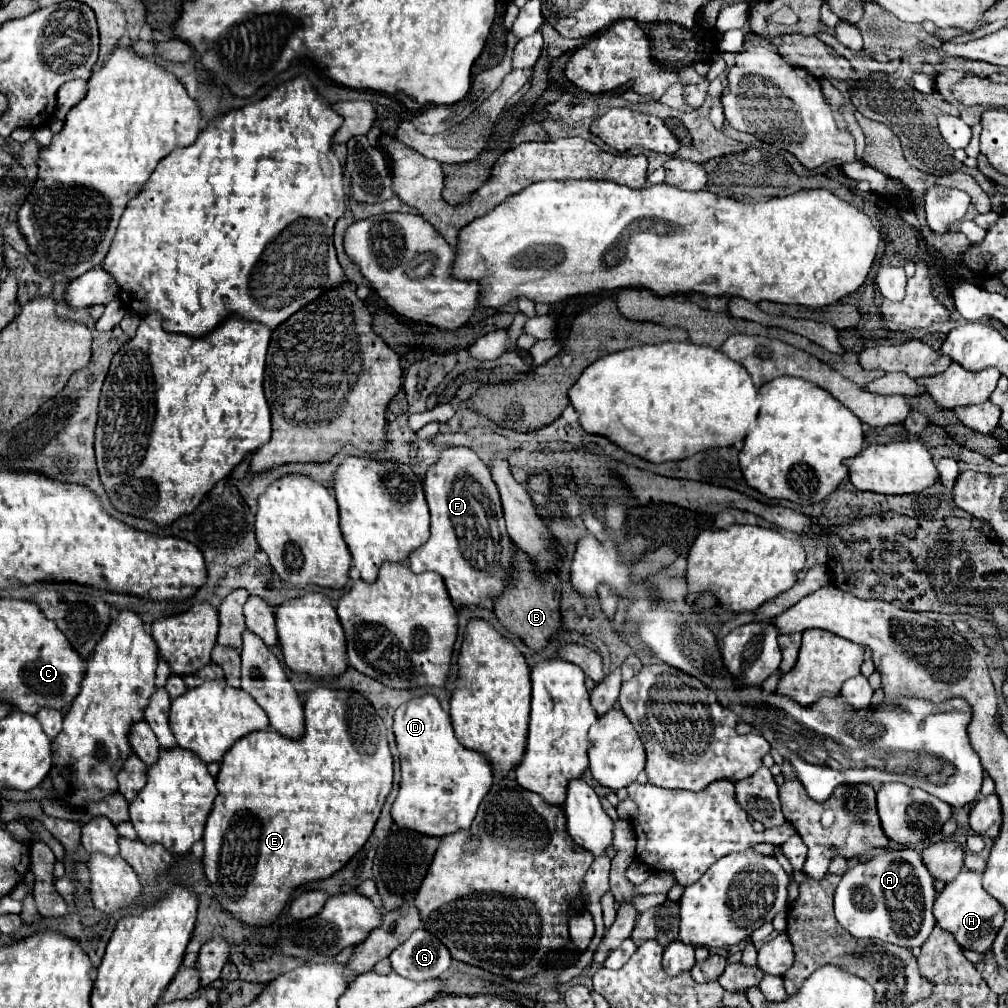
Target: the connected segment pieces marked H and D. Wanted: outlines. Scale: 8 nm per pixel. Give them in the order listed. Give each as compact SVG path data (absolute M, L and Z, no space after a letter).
M963 868L959 876L943 888L943 892L935 900L933 912L935 912L937 924L943 930L951 932L961 948L969 948L975 952L987 952L991 948L1007 916L1007 910L1003 908L1003 904L999 904L997 900L993 900L989 892L985 892L981 884L981 874L967 868Z
M431 694L401 704L395 710L393 732L401 756L401 788L391 808L393 820L399 826L425 832L427 836L447 836L469 828L481 800L493 784L489 758L459 744L449 714Z

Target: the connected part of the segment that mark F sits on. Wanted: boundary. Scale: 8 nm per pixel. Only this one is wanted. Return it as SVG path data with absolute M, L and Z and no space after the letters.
M453 446L441 450L441 456L435 464L427 468L425 474L425 498L431 510L431 536L421 546L409 554L409 566L413 572L433 570L443 576L443 582L449 590L449 596L461 606L477 606L481 598L491 600L505 586L505 578L511 570L511 538L505 530L503 510L497 486L491 480L487 464L465 446Z

